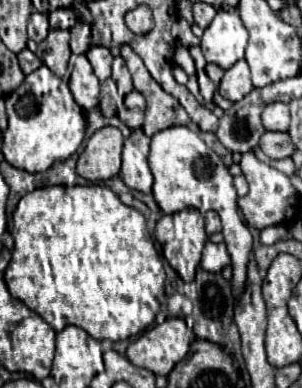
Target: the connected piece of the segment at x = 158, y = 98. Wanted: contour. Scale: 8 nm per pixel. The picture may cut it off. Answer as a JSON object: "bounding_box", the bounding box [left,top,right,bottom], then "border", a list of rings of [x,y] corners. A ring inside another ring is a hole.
{"bounding_box":[120,45,200,137],"border":[[[122,45],[120,47],[120,55],[126,61],[126,67],[132,75],[134,81],[134,89],[138,93],[144,95],[146,99],[146,119],[142,125],[142,131],[152,137],[154,133],[174,127],[174,125],[184,125],[190,127],[192,131],[200,133],[200,129],[192,123],[192,119],[188,117],[188,113],[184,111],[184,107],[178,103],[178,99],[174,99],[172,95],[168,95],[148,73],[148,69],[144,67],[142,59],[128,47]]]}

